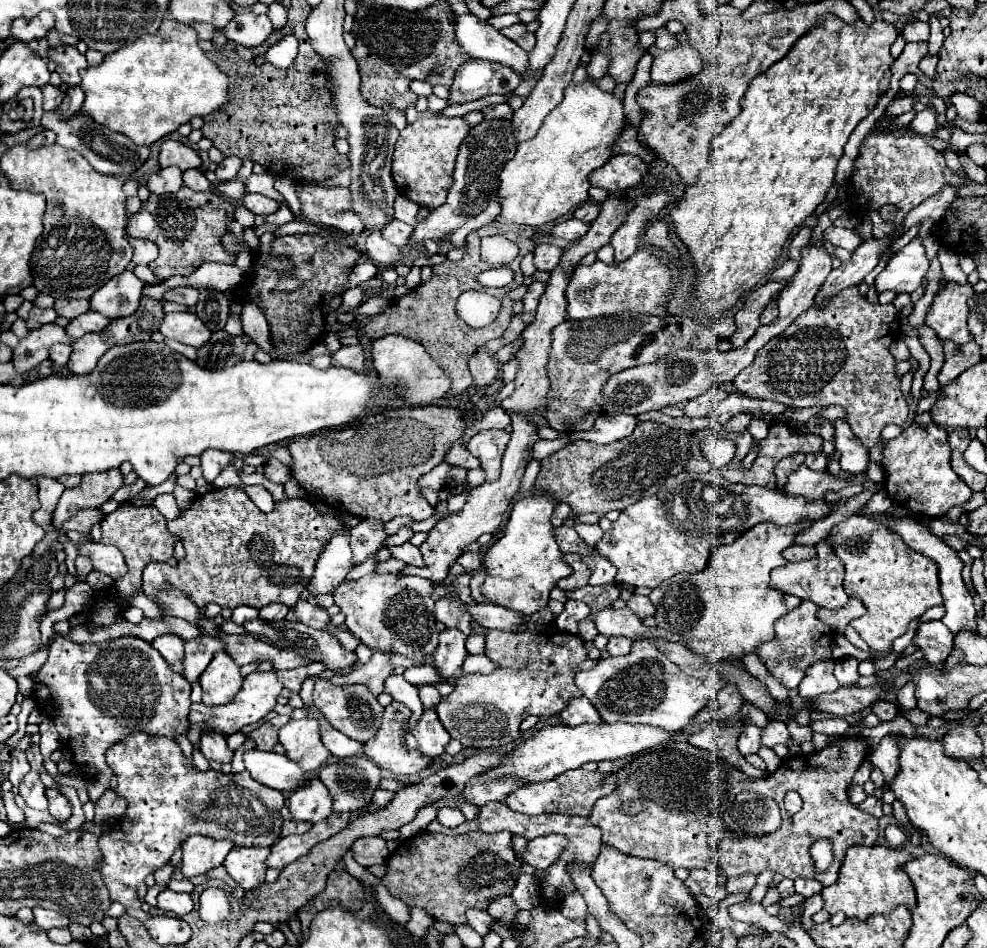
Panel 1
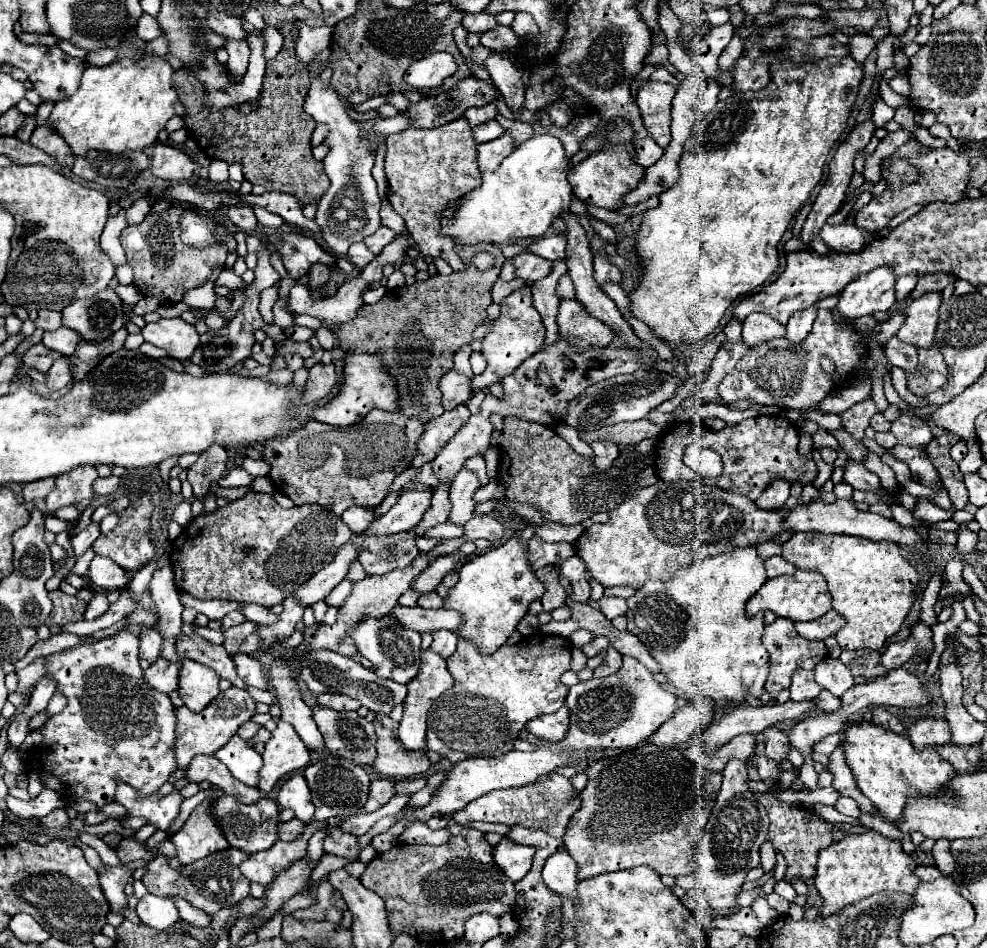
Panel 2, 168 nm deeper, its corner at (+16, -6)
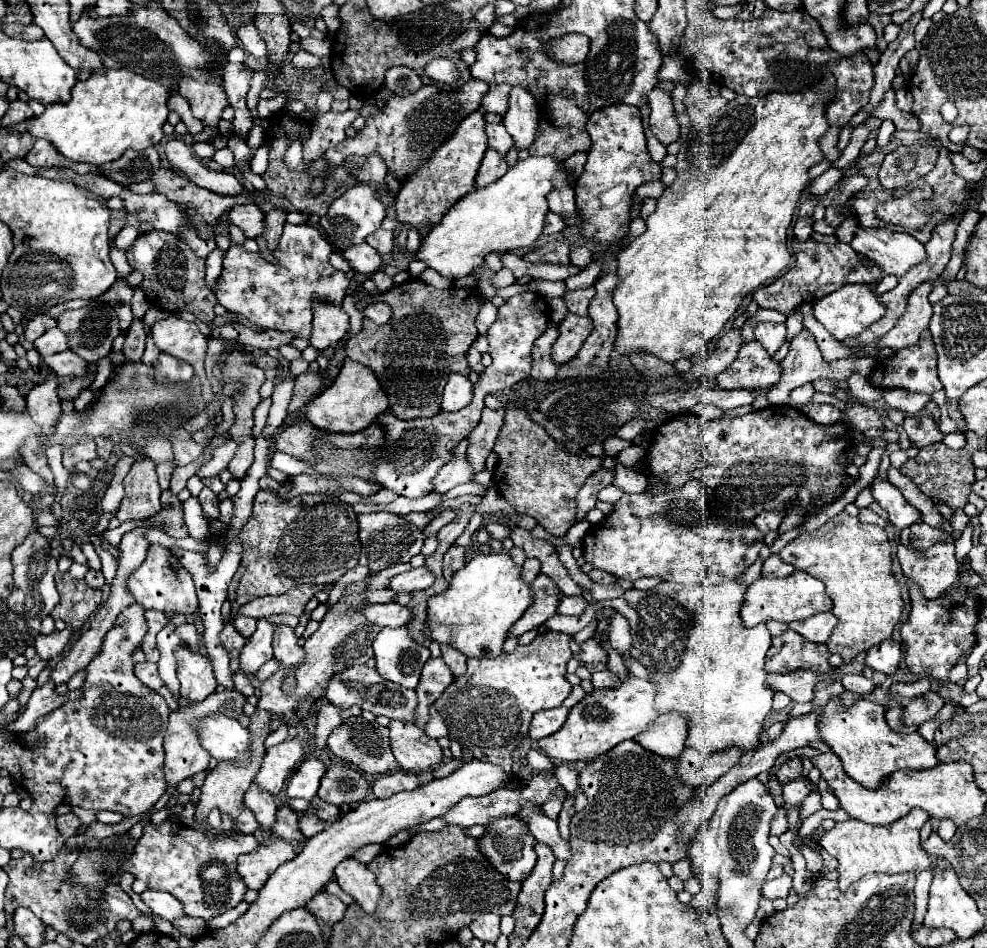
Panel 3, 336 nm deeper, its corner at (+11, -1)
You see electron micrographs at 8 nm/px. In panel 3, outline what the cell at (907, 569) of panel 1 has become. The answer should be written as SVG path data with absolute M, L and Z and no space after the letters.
M841 512L819 530L799 534L779 556L783 562L793 564L797 570L811 572L813 578L825 584L825 592L833 602L831 612L837 616L837 626L827 642L831 654L841 654L847 662L891 638L903 610L903 600L899 584L891 574L891 544L883 528L863 524Z

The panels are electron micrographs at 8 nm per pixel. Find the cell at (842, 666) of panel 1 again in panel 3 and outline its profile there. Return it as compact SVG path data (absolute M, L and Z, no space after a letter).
M845 674L845 676L841 676L841 682L843 682L845 690L861 694L861 696L869 696L875 690L875 682L865 678L863 674Z

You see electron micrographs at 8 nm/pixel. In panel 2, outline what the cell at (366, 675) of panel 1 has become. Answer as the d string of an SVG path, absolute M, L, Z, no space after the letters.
M324 693L318 697L318 703L330 709L336 709L336 711L358 711L360 709L360 703L356 703L356 699L348 699L348 695Z

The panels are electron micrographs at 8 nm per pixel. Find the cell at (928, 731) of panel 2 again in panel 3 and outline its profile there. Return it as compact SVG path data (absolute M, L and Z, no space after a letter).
M927 692L919 698L913 698L903 712L903 722L905 726L919 726L921 722L931 720L941 708L943 708L943 698L937 692Z

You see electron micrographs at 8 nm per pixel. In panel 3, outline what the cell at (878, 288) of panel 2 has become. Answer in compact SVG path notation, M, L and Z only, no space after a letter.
M845 284L837 292L817 300L815 304L815 318L837 338L845 340L847 336L863 332L867 326L877 322L885 314L885 306L877 302L875 292L867 284Z

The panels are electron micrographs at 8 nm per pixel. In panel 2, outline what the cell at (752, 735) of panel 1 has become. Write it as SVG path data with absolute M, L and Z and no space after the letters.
M730 759L722 771L722 789L716 799L716 811L712 811L708 825L704 827L704 837L696 847L696 861L698 867L694 871L694 877L704 891L704 897L708 905L718 915L728 915L730 909L736 907L736 895L740 891L740 885L744 883L744 877L750 869L760 865L758 849L768 837L768 815L766 811L760 811L756 807L756 801L752 799L752 791L746 787L746 763L740 759Z

